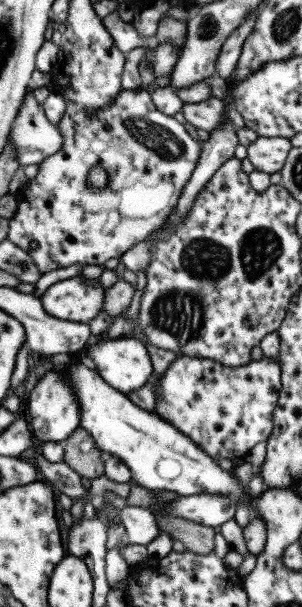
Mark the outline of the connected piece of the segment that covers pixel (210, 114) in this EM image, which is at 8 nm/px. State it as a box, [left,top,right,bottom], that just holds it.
[181,97,224,133]

